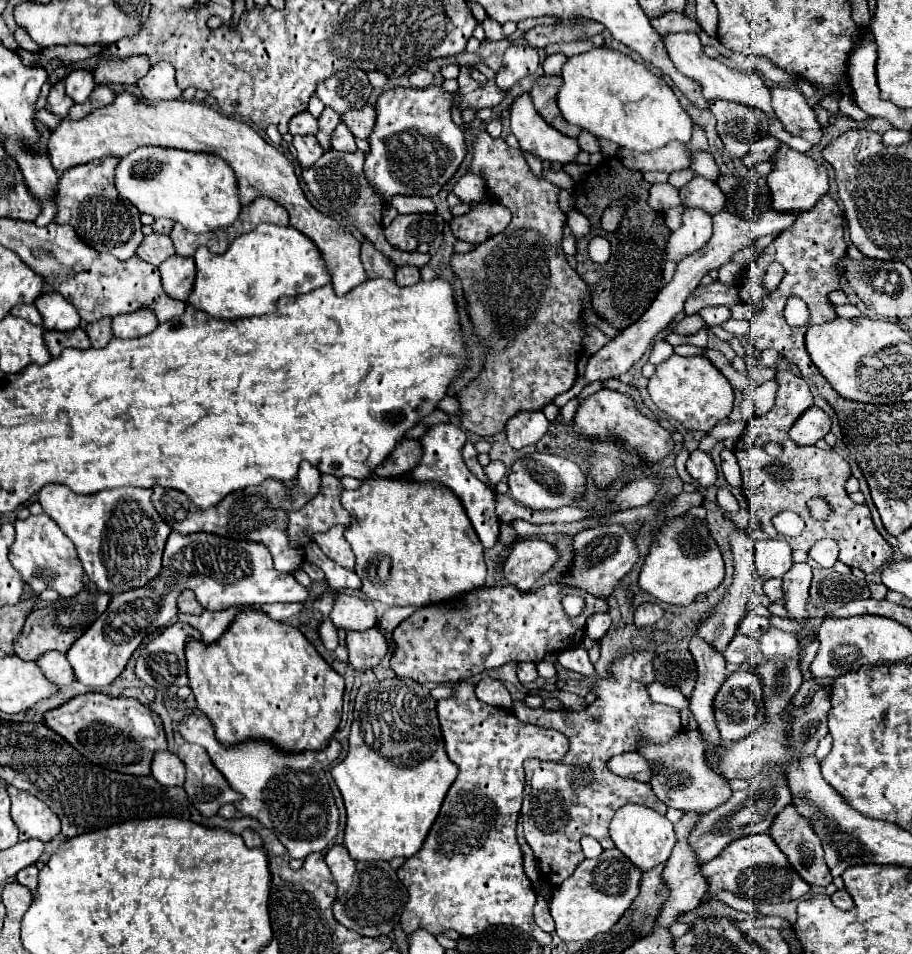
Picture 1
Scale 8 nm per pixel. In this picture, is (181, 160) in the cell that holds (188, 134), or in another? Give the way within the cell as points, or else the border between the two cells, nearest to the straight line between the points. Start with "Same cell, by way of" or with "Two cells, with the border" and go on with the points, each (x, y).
Two cells, with the border (120, 158), (126, 157), (126, 155), (135, 151), (138, 147), (146, 145), (217, 155), (234, 172), (236, 181), (238, 181), (239, 202), (243, 206)

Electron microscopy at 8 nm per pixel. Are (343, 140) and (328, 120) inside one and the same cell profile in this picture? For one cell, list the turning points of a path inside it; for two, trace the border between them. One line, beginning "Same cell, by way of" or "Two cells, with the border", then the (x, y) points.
Two cells, with the border (332, 150), (331, 138), (333, 132), (336, 130), (336, 127), (338, 126), (338, 123), (340, 123), (341, 120)

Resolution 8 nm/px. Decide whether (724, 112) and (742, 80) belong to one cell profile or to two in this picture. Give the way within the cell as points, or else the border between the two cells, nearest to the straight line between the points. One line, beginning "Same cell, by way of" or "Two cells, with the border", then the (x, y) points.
Two cells, with the border (709, 102), (726, 100), (727, 102), (743, 104), (743, 106), (763, 111), (763, 114), (766, 114), (769, 119)

